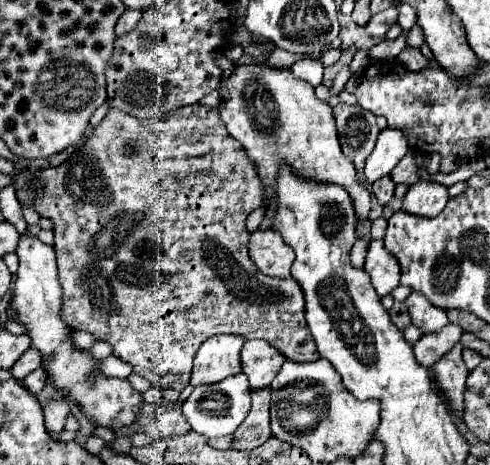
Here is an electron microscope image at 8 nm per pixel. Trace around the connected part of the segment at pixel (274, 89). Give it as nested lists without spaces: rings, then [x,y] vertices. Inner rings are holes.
[[[259,64],[259,66],[235,66],[233,74],[219,84],[219,92],[225,98],[219,104],[219,112],[223,122],[227,124],[229,134],[241,142],[241,146],[245,148],[249,160],[255,164],[257,174],[263,182],[265,188],[269,188],[275,194],[275,182],[277,182],[277,172],[283,164],[287,164],[291,168],[291,172],[295,172],[297,176],[301,176],[303,180],[311,178],[319,184],[337,184],[343,186],[347,190],[347,194],[351,196],[355,214],[359,222],[365,222],[369,218],[369,210],[371,210],[371,194],[365,188],[365,184],[361,184],[357,170],[353,166],[353,162],[349,158],[343,156],[341,146],[339,146],[339,138],[337,138],[337,130],[335,130],[335,118],[333,118],[333,110],[327,102],[321,102],[315,98],[313,94],[313,86],[295,78],[291,70],[287,68],[271,68],[267,64]]]

